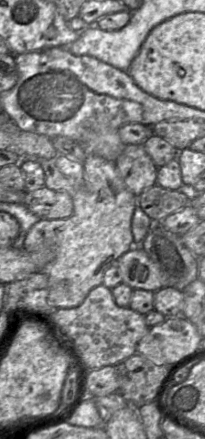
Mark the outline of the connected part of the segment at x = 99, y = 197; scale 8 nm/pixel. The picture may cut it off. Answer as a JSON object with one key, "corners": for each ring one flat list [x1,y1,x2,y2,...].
{"corners":[[91,152,87,153,86,159,83,162,84,171,83,171,83,178,82,178,82,186,79,187,74,187,74,185,71,183,71,180,69,180,69,178,67,178,59,171,59,169,55,165,54,159,46,159,46,158,22,158,22,159,37,159,40,162,45,173,45,186,52,190,65,191,71,196,73,200,74,212,70,217,63,218,63,219,40,219,38,222,36,222,26,234,23,249,26,250,27,252,34,252,35,250,39,250,41,247,52,247,52,249,54,250,54,258,41,271,39,271,39,272,44,272,48,276,48,303,53,308,77,307,85,300,88,293,94,287,103,283,104,273,105,270,109,267,109,265,113,262,116,262,124,253,126,253,132,247,134,247,131,224,132,224,132,217,134,211,138,205,138,197,127,188,123,178,121,177,117,169,115,162,109,161]]}

